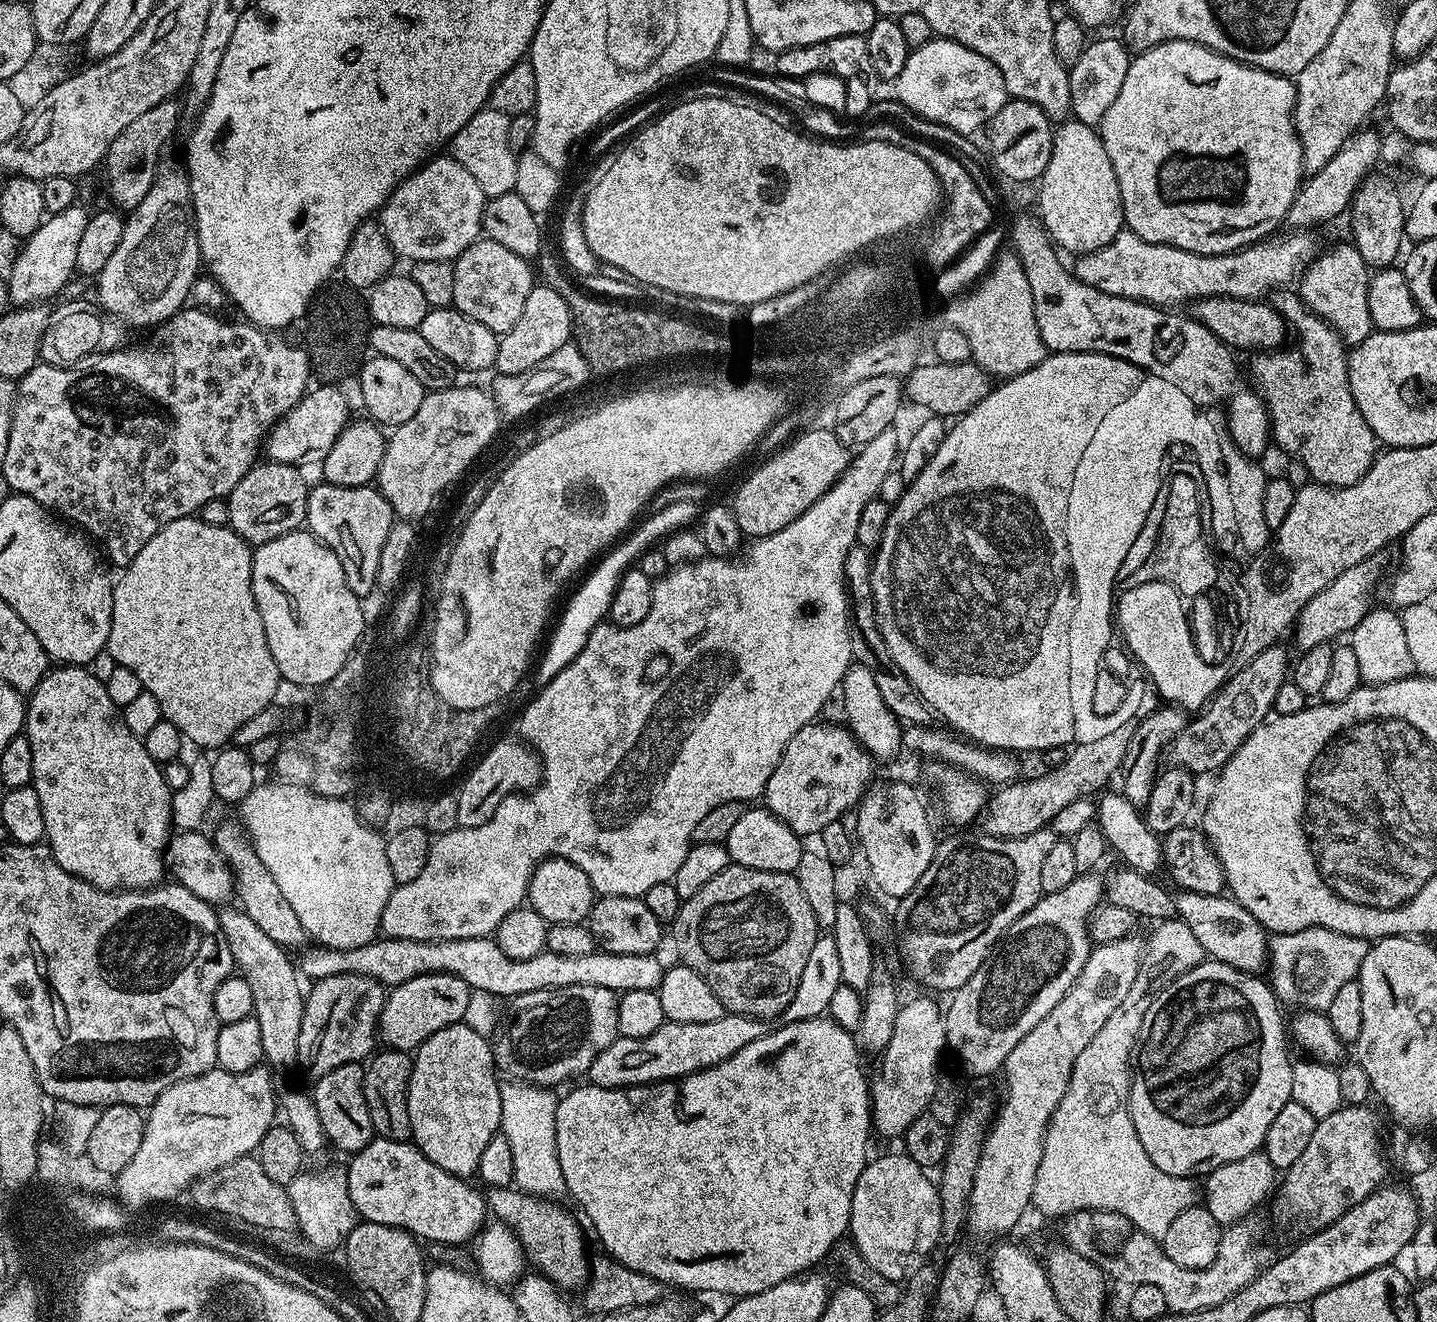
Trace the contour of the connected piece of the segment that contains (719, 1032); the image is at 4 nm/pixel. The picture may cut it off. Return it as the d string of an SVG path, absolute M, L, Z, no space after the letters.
M725 1014L715 1022L670 1020L658 1026L654 1034L646 1034L646 1038L620 1036L613 1044L606 1046L606 1050L598 1053L586 1076L591 1083L603 1088L635 1088L637 1084L679 1080L681 1076L726 1062L726 1058L742 1050L742 1046L750 1046L750 1042L762 1038L765 1031L765 1021L755 1020L753 1016Z

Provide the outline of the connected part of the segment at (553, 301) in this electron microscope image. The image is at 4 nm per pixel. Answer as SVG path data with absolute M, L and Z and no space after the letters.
M533 283L526 298L526 307L522 309L518 322L514 322L514 330L499 337L500 345L494 365L499 375L526 374L526 370L536 368L538 362L550 358L554 350L573 339L572 315L566 306L566 298L562 298L562 294L558 294L558 290L554 290L551 283L543 283Z

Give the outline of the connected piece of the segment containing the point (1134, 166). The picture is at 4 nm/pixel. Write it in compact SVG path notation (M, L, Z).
M1171 40L1165 44L1154 46L1150 50L1133 55L1131 62L1130 70L1126 70L1126 78L1122 81L1122 90L1118 90L1118 98L1114 98L1114 103L1111 104L1110 110L1106 110L1106 118L1102 118L1102 122L1098 126L1100 137L1106 146L1106 154L1110 157L1110 166L1114 166L1114 174L1118 178L1118 190L1120 191L1122 206L1124 207L1124 222L1127 231L1138 234L1138 238L1142 238L1146 242L1174 246L1178 250L1190 250L1194 254L1202 254L1203 256L1221 256L1227 252L1239 252L1241 248L1246 248L1250 244L1259 244L1261 240L1271 237L1275 233L1272 231L1279 224L1283 225L1287 221L1290 206L1294 202L1294 198L1300 193L1301 183L1306 176L1302 142L1300 141L1299 133L1296 132L1296 122L1294 119L1294 109L1296 107L1295 83L1287 76L1277 76L1274 72L1267 72L1261 68L1251 68L1248 64L1239 64L1238 61L1231 60L1229 56L1223 56L1206 46L1195 44L1194 42L1186 42L1185 40Z

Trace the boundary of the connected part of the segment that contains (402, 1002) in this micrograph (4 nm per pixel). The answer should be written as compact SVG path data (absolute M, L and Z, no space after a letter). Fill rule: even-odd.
M431 972L430 974L422 974L418 978L410 978L410 982L402 982L384 996L384 1004L380 1008L378 1021L379 1039L383 1043L385 1040L388 1043L385 1045L389 1049L411 1053L419 1048L422 1042L426 1042L426 1038L430 1038L430 1034L438 1034L438 1030L446 1030L446 1026L461 1023L472 993L473 989L469 988L466 982L462 982L462 978L458 978L454 974Z

